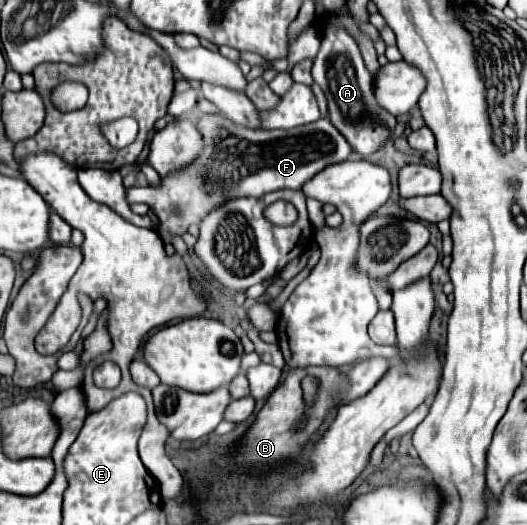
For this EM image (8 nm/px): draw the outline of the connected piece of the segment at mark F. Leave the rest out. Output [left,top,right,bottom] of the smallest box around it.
[127,112,351,244]

